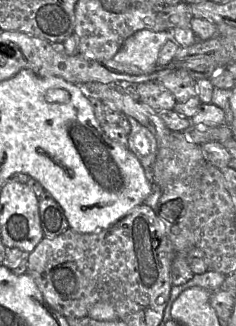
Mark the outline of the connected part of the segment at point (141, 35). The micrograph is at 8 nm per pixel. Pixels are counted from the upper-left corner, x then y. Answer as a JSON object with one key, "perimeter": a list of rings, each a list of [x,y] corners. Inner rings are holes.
{"perimeter":[[[143,29],[127,38],[113,60],[139,68],[143,73],[153,73],[163,45],[171,40],[171,31],[155,32]]]}

